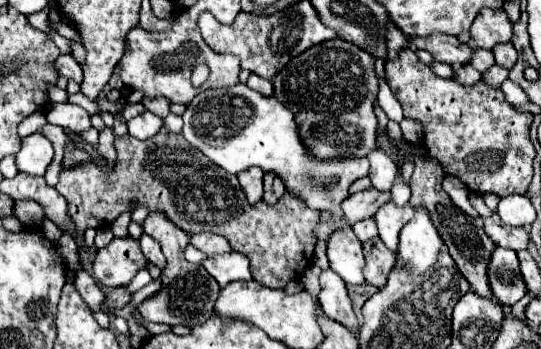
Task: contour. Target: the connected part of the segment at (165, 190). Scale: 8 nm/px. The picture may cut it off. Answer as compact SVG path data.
M165 126L143 142L129 134L117 138L115 148L117 164L113 174L101 174L93 162L61 170L57 192L69 204L78 246L84 244L87 228L110 226L119 214L131 210L135 202L137 206L147 206L149 212L163 212L189 236L199 232L225 236L235 252L249 258L253 280L267 288L285 288L311 266L317 244L313 228L319 224L319 214L307 210L291 194L285 194L275 206L267 206L265 202L251 206L245 202L235 176L217 168L205 154L189 146L181 134L173 134Z

